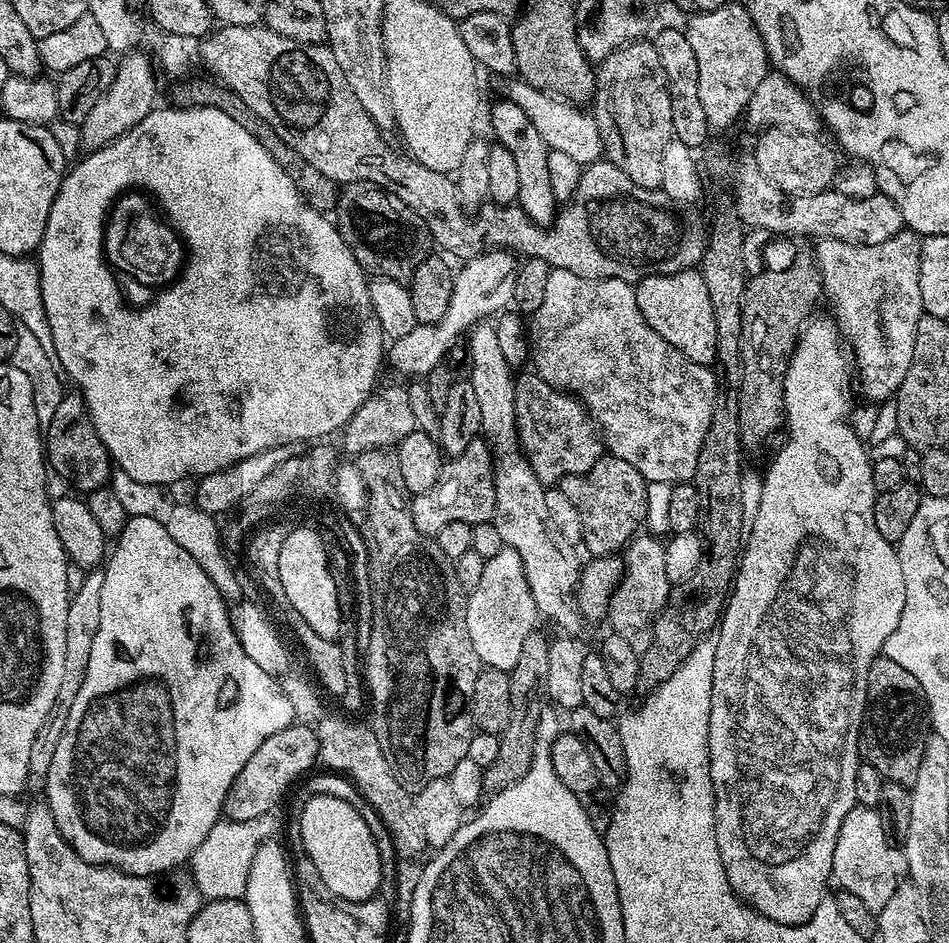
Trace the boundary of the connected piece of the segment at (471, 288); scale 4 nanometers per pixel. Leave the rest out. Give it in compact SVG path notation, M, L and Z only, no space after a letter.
M489 250L465 261L453 275L450 306L442 318L436 323L417 324L405 337L391 341L386 350L387 365L414 378L427 376L434 366L443 363L446 352L461 335L462 338L476 324L503 313L507 309L504 307L512 304L517 267L517 257L507 250Z

